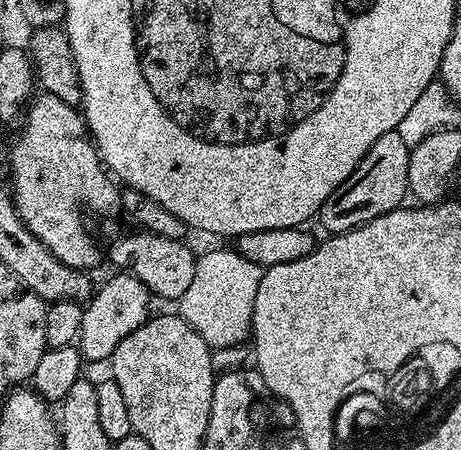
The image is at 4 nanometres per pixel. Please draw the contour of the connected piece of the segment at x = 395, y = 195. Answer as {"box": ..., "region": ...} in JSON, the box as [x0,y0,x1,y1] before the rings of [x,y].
{"box":[319,131,410,235],"region":[[[395,131],[379,135],[379,139],[371,143],[371,151],[363,155],[359,167],[355,167],[353,174],[321,204],[319,222],[326,229],[324,232],[329,235],[346,233],[371,219],[379,219],[379,215],[402,208],[410,196],[407,177],[410,148]]]}

